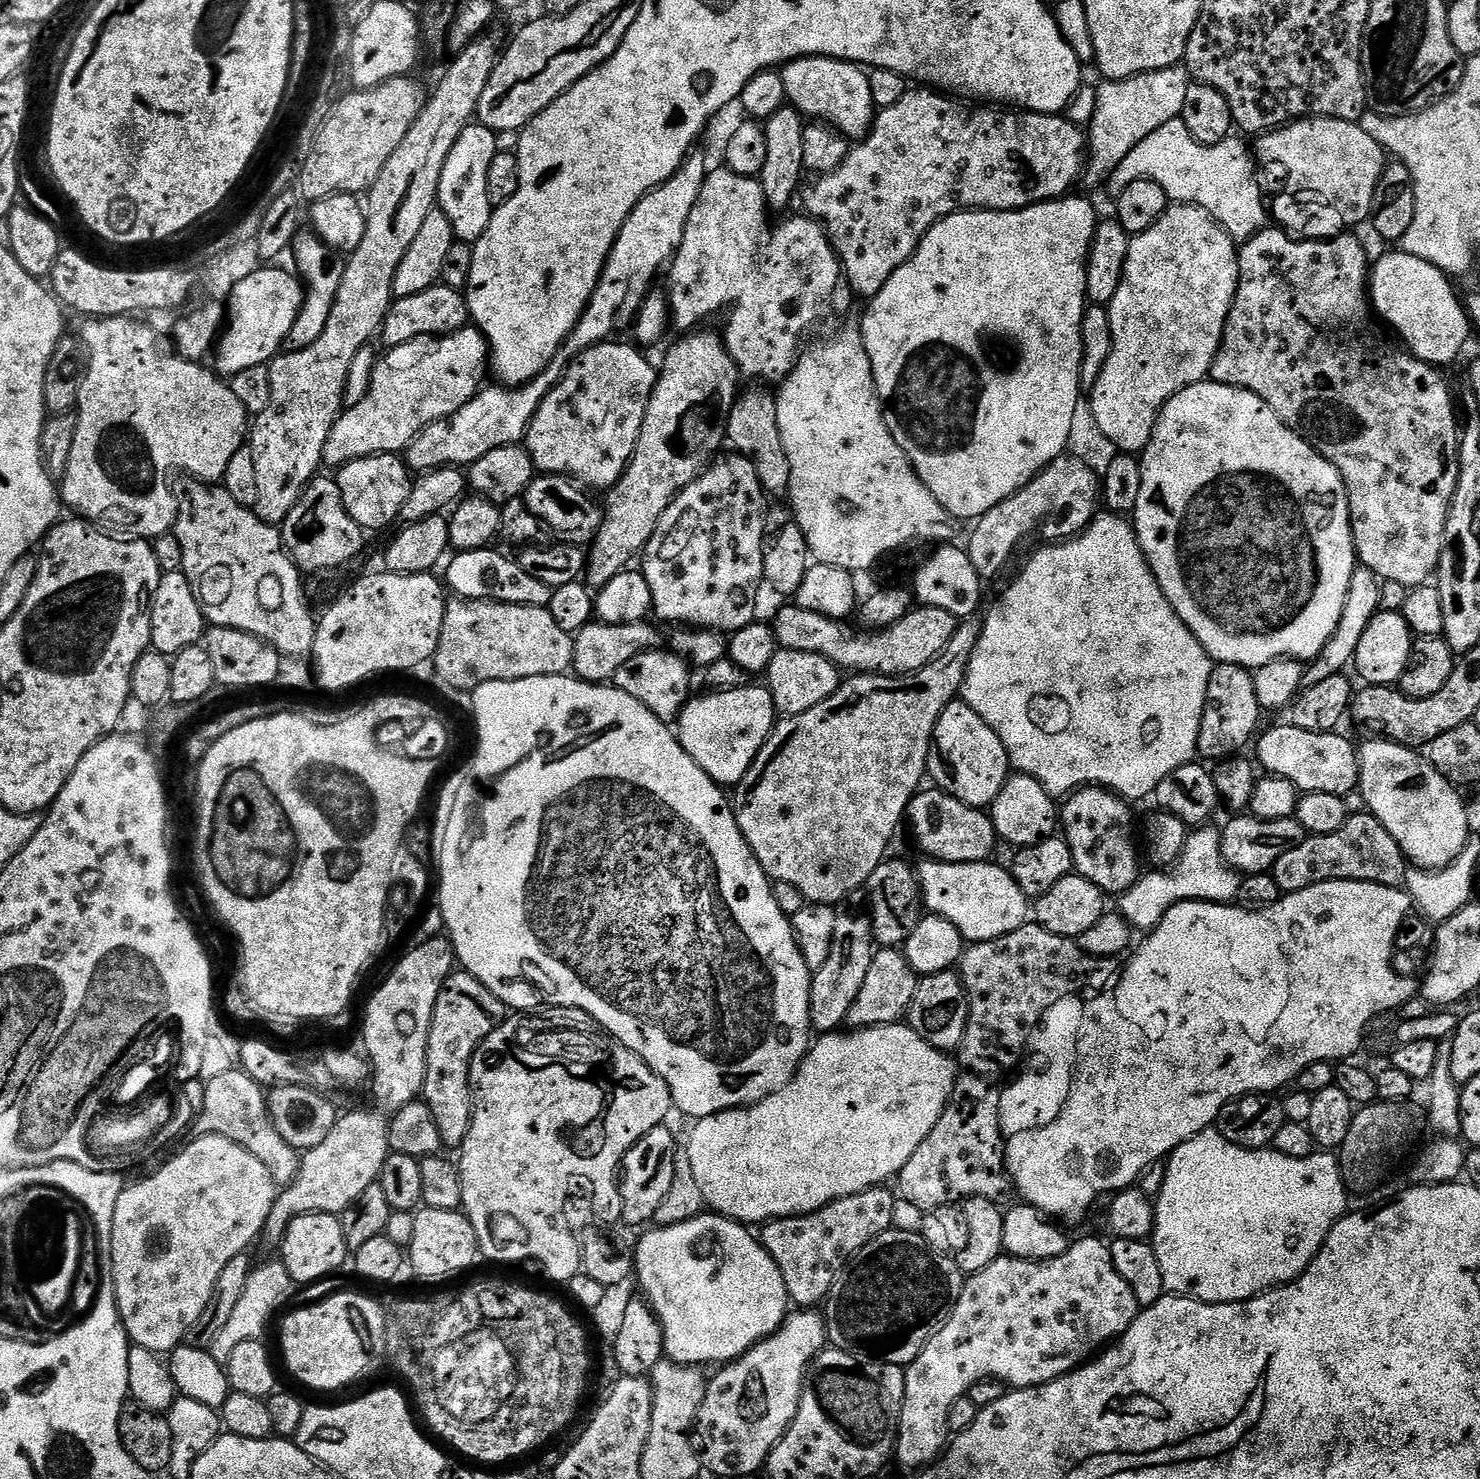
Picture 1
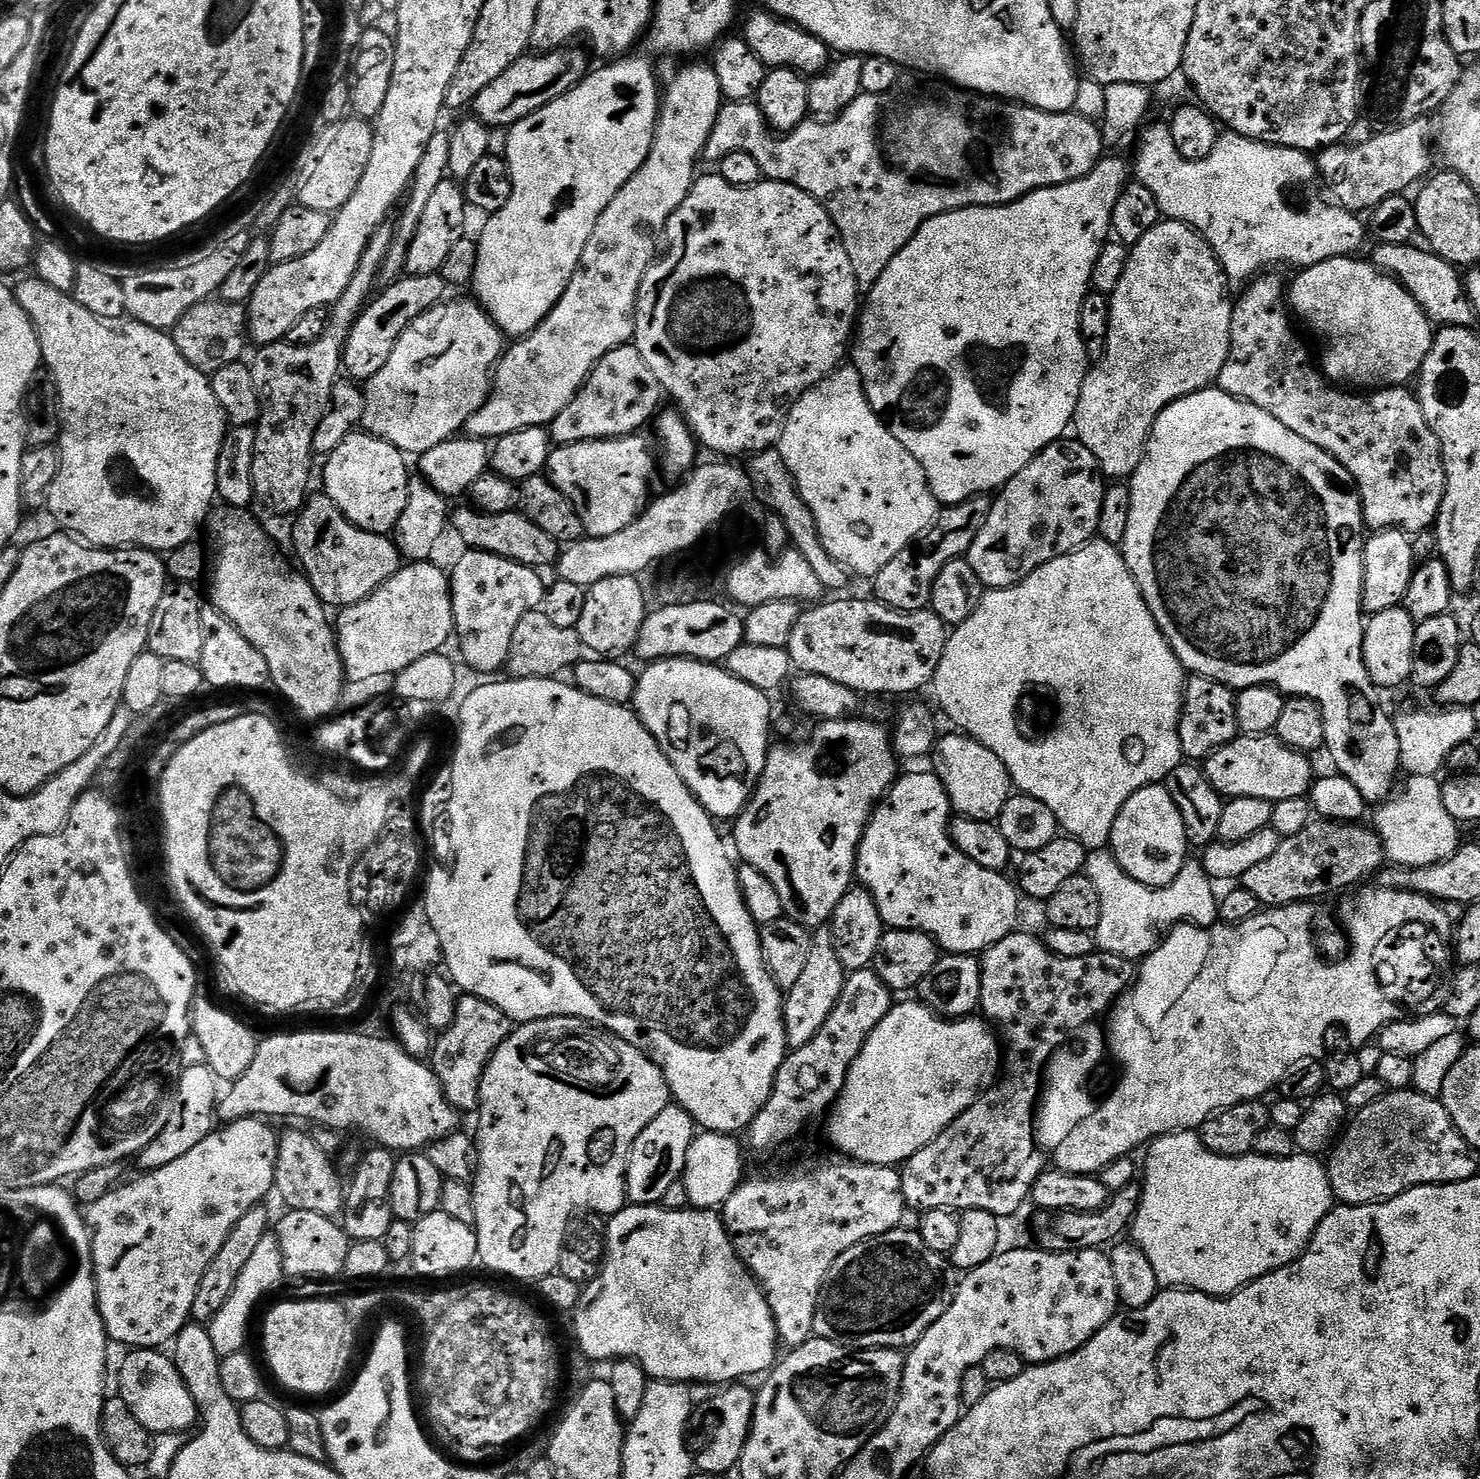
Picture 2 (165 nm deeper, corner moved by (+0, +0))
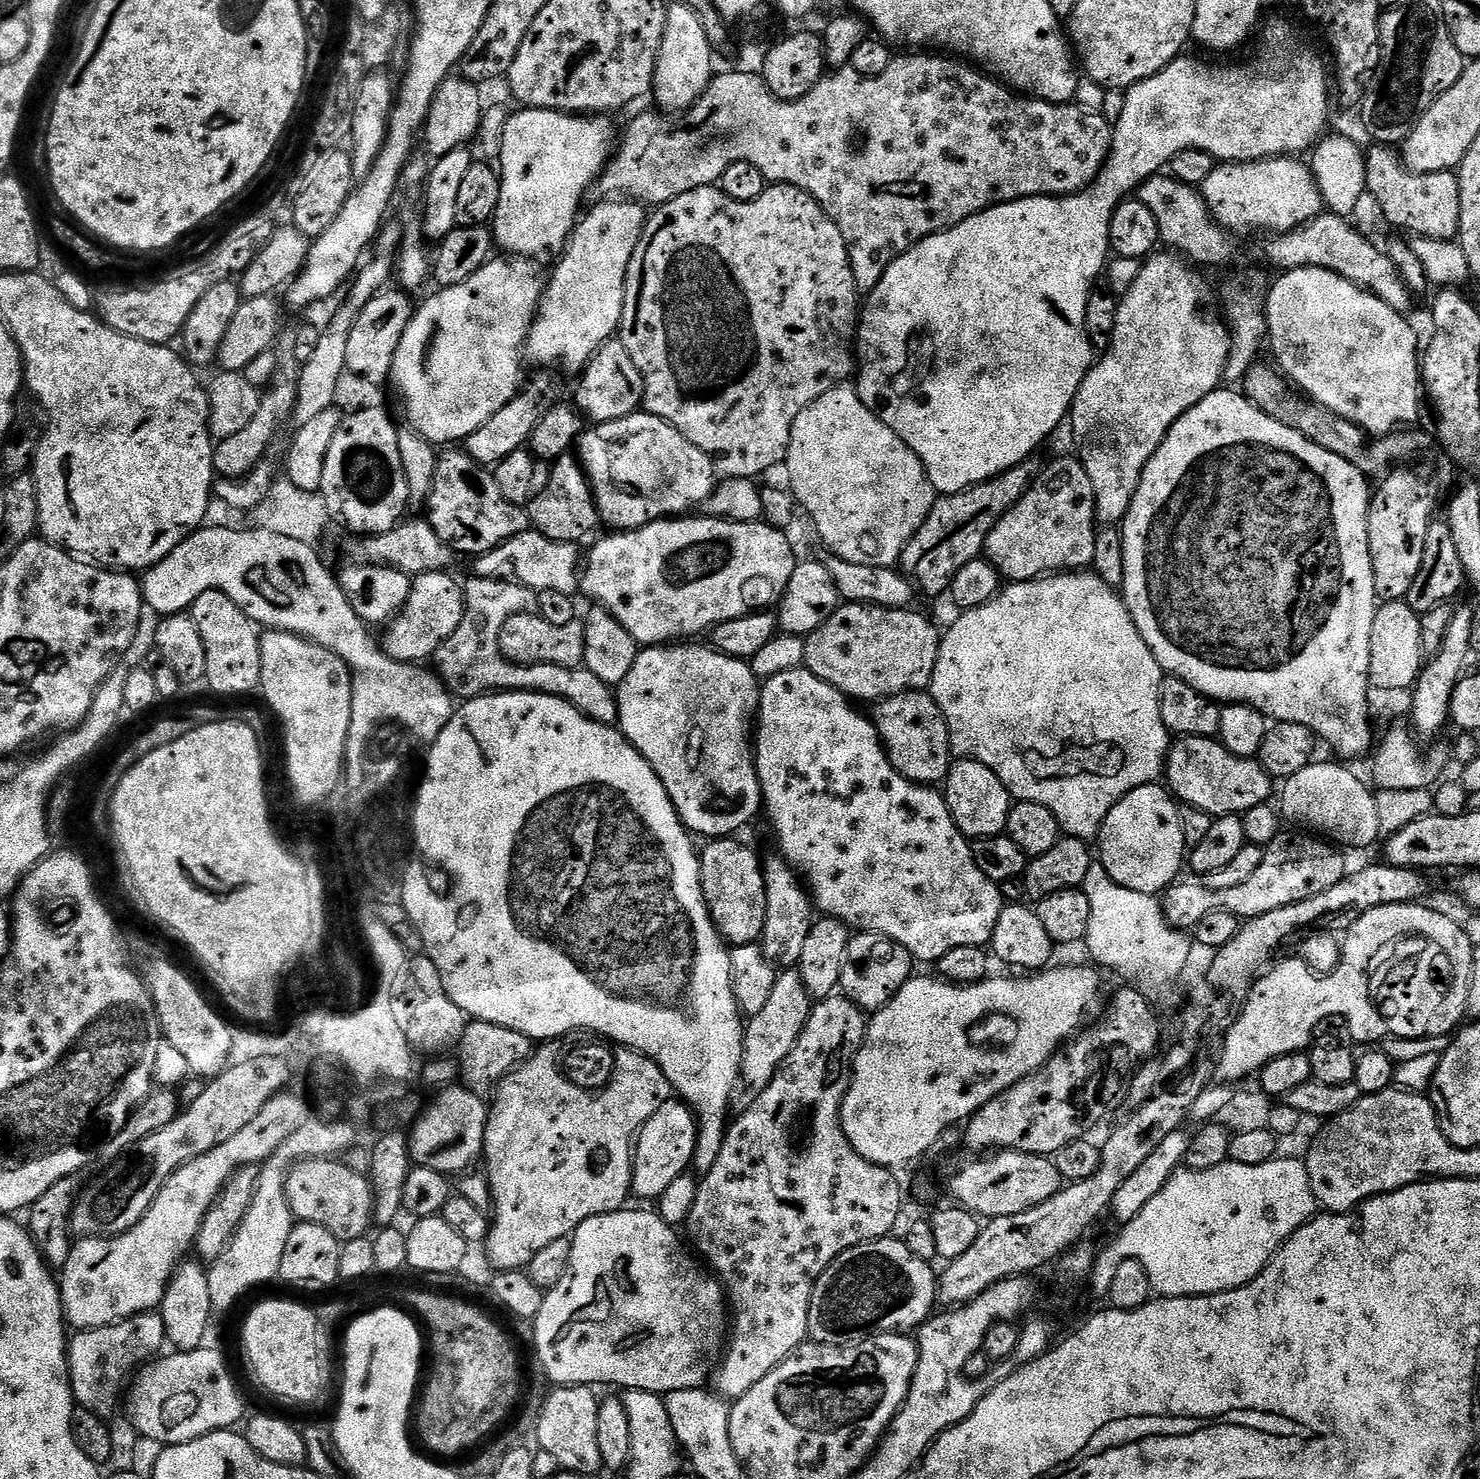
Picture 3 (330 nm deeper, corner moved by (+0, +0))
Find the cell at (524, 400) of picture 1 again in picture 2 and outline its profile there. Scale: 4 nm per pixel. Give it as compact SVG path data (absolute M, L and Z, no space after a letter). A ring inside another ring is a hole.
M711 63L676 68L669 74L668 81L663 81L654 142L650 154L646 154L646 162L642 162L638 174L634 174L634 178L614 194L614 202L602 210L602 218L598 218L590 242L586 242L586 250L578 262L578 270L574 270L574 278L570 278L570 286L566 286L566 294L562 294L554 310L550 310L547 318L529 336L517 339L513 343L516 345L513 348L511 345L500 357L494 369L488 400L468 419L467 435L476 440L495 442L518 430L550 426L554 418L570 406L593 366L610 354L610 350L620 348L635 337L636 295L646 270L657 259L656 239L665 235L670 214L686 202L686 194L690 194L696 183L696 163L701 163L704 147L706 142L710 142L714 122L718 122L718 114L725 103L722 86L718 86L718 74Z

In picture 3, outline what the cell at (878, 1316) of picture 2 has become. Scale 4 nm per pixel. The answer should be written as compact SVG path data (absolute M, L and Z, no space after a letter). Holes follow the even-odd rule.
M885 1238L883 1240L871 1240L865 1244L854 1246L850 1250L846 1250L838 1258L834 1258L834 1262L830 1262L830 1266L822 1274L822 1278L818 1278L818 1282L812 1291L810 1298L810 1314L808 1315L808 1335L811 1343L814 1344L850 1344L857 1340L867 1340L870 1336L880 1336L884 1332L898 1332L901 1334L912 1334L919 1329L920 1325L925 1324L933 1315L934 1309L938 1304L938 1272L932 1269L933 1265L927 1260L918 1258L918 1254L914 1254L910 1250L910 1246L903 1240L893 1238Z

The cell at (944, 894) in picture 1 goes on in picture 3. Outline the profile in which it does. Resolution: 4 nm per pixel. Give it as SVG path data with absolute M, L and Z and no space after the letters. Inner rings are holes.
M806 666L786 670L786 674L774 674L769 680L763 681L760 690L758 723L754 728L754 759L756 773L760 779L762 808L765 813L768 811L768 820L772 823L776 844L780 847L779 855L787 860L806 881L815 907L819 911L821 908L821 913L835 916L837 920L848 925L849 929L860 932L881 932L902 942L902 946L906 946L906 950L910 950L910 954L917 961L938 962L944 955L957 950L958 947L991 945L994 928L998 926L998 918L1006 903L1000 892L999 883L986 878L986 874L978 870L978 862L974 862L972 845L968 837L963 836L958 830L943 795L935 787L916 784L906 779L901 772L896 771L888 757L888 749L881 741L880 729L855 707L859 708L833 684L818 678Z

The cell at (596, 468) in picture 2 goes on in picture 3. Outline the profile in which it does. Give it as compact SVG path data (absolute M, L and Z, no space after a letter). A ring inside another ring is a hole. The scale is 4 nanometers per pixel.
M647 410L632 412L626 418L605 424L585 427L574 445L574 452L592 484L600 519L605 525L609 524L612 530L638 530L656 520L691 513L688 512L691 508L699 509L712 497L718 483L712 457L698 450L698 446L690 443L677 428Z

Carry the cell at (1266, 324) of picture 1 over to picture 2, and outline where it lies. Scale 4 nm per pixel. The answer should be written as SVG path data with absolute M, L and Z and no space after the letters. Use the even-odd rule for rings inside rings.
M1276 274L1257 276L1243 289L1245 292L1240 300L1238 296L1235 301L1230 322L1228 361L1218 381L1220 391L1266 410L1266 414L1278 418L1282 426L1294 430L1298 438L1306 438L1306 442L1314 442L1314 446L1329 452L1352 475L1356 491L1364 502L1364 523L1373 533L1386 532L1397 526L1409 534L1424 532L1427 528L1429 531L1440 515L1446 474L1440 443L1422 414L1417 393L1407 392L1409 389L1404 386L1372 390L1369 396L1339 392L1312 365L1307 346L1292 329L1293 317L1286 307L1286 284L1272 275Z

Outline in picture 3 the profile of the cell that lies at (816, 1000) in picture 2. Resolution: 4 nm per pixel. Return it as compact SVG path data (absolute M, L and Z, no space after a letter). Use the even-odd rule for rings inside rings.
M784 970L776 977L774 991L766 1002L766 1010L758 1010L747 1021L744 1029L744 1058L740 1067L742 1088L749 1092L749 1097L760 1095L776 1076L776 1072L786 1062L790 1050L798 1042L802 1030L812 1012L814 997L808 991L804 973L799 970Z

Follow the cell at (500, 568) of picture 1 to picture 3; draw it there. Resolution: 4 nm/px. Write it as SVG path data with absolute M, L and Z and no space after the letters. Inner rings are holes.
M478 575L471 577L472 581L469 584L463 585L464 590L464 617L462 622L458 626L458 630L454 630L454 634L450 634L450 638L446 642L442 642L442 646L436 651L434 657L435 671L438 673L441 680L444 681L448 686L448 691L455 694L460 698L475 698L485 694L495 694L497 692L511 692L513 690L527 690L530 692L549 692L551 696L561 696L566 702L570 702L576 709L581 712L582 715L588 717L590 720L597 720L600 724L615 725L620 719L620 711L616 705L616 692L614 691L613 685L602 682L602 678L598 678L598 674L589 672L587 670L573 670L570 668L554 668L551 666L521 666L518 664L511 664L508 659L502 654L500 649L500 635L502 634L502 626L510 617L516 612L522 612L525 610L532 610L537 607L538 596L533 589L527 588L524 584L517 584L515 580L495 580L494 578L482 578Z

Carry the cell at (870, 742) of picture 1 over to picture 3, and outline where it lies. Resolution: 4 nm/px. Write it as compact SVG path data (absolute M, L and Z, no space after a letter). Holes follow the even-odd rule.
M773 854L769 860L763 861L763 866L766 882L766 926L762 947L769 960L780 966L792 966L799 961L802 946L806 946L806 936L812 929L814 901L796 869L787 860Z

